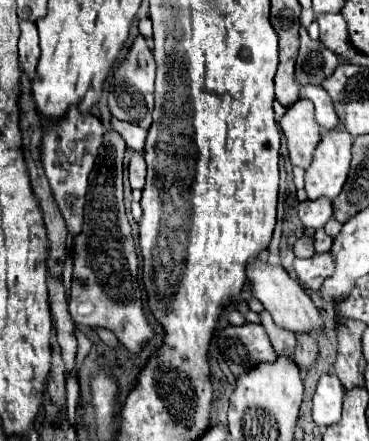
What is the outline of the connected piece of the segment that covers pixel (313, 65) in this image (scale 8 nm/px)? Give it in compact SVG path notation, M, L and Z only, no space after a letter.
M305 27L299 29L299 35L301 35L301 47L297 55L295 75L301 85L307 83L321 85L321 81L329 77L333 69L339 65L339 59L331 49L323 47L321 41L311 41Z

